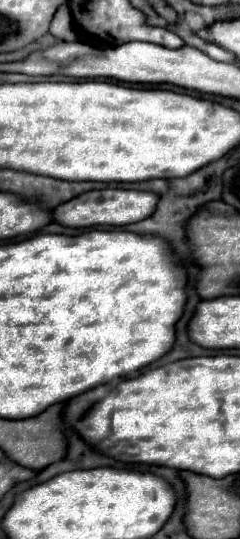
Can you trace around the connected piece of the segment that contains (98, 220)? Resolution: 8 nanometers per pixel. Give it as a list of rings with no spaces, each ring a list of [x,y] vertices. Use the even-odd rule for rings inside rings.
[[[90,190],[84,192],[52,210],[52,220],[68,226],[68,228],[88,228],[88,226],[126,226],[138,220],[148,218],[158,202],[158,194],[152,192],[138,192],[138,190]]]

